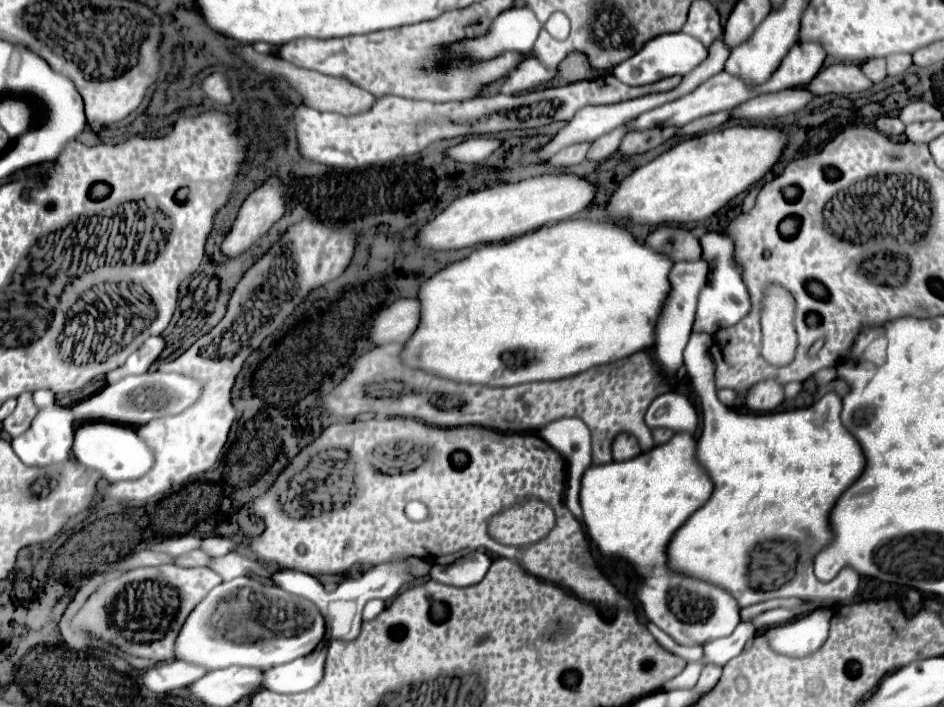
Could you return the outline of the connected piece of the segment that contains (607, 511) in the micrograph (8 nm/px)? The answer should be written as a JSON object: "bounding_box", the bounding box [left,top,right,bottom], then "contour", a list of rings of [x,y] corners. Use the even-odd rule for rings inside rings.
{"bounding_box":[580,433,740,645],"contour":[[[676,433],[668,443],[656,445],[654,449],[640,453],[640,457],[620,463],[612,461],[606,465],[590,465],[582,477],[582,489],[580,489],[584,525],[592,545],[598,547],[602,557],[626,561],[642,575],[644,583],[640,585],[638,599],[644,607],[646,617],[680,645],[704,645],[708,641],[726,637],[740,623],[740,609],[730,593],[710,583],[672,573],[664,563],[666,561],[664,549],[670,537],[698,507],[702,507],[708,501],[714,487],[708,475],[704,473],[704,469],[698,465],[694,453],[696,453],[696,439],[688,433]],[[680,617],[704,617],[704,619],[684,621]]]}

